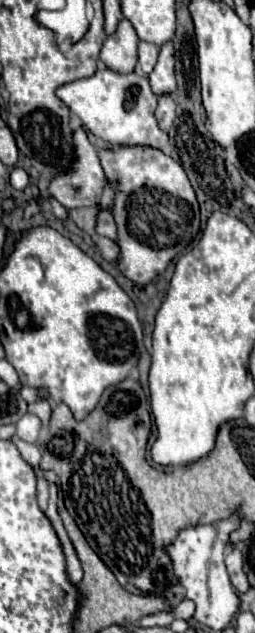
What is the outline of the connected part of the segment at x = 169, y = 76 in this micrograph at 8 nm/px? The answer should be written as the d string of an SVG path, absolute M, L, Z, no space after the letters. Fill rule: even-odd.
M166 42L160 46L158 62L150 74L150 86L154 94L172 94L176 90L174 80L174 44Z

